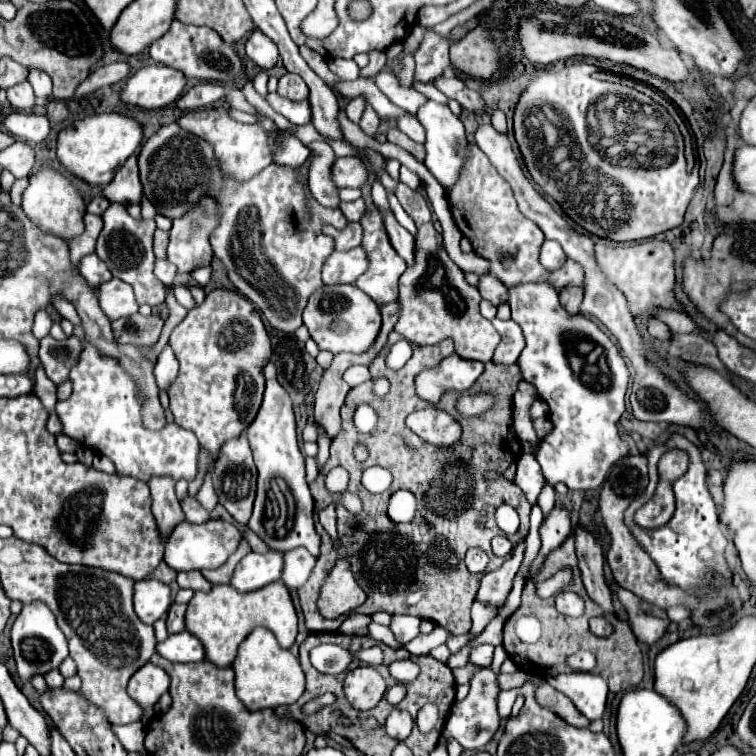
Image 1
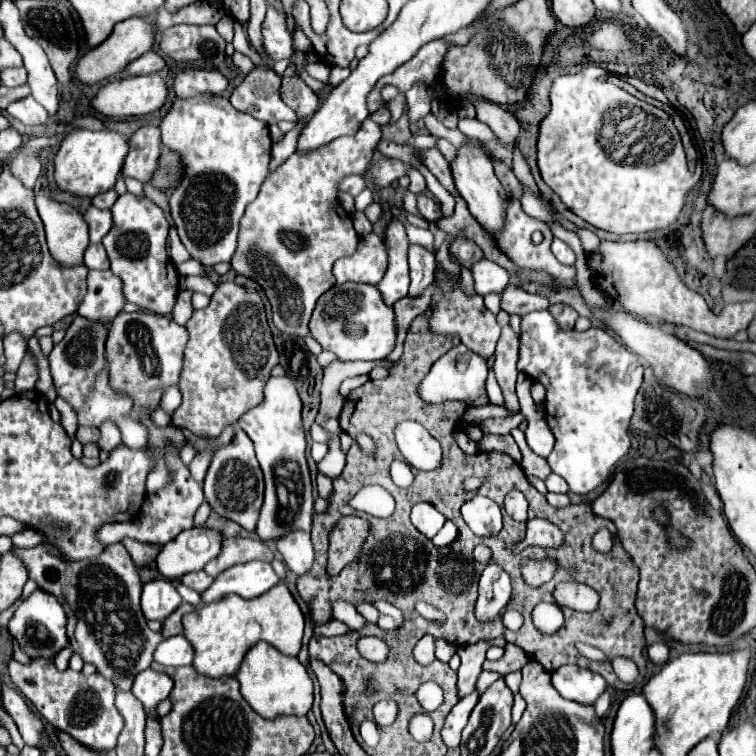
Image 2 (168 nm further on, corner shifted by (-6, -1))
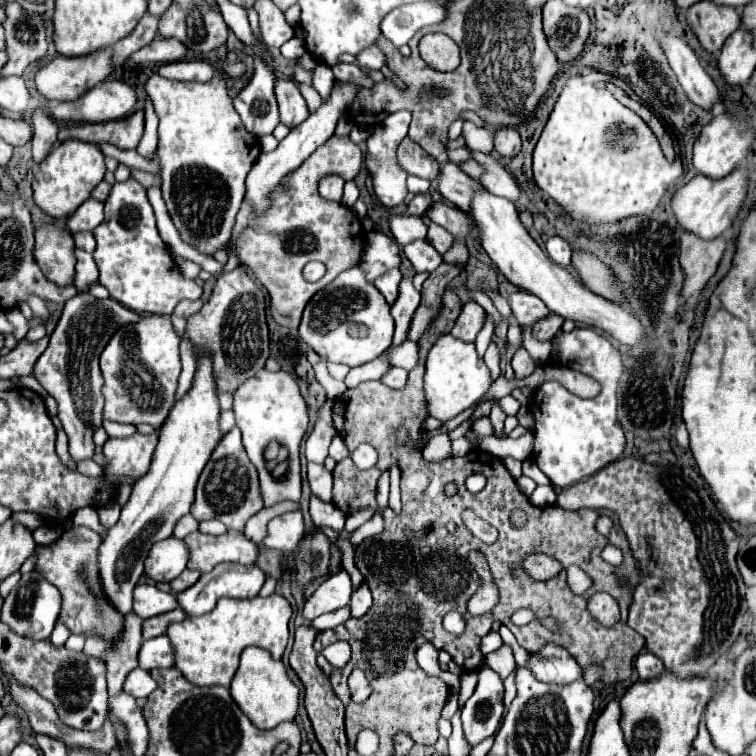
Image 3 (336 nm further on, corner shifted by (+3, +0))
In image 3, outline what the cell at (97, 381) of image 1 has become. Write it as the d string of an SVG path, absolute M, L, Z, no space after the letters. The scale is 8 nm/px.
M105 421L105 431L109 433L109 437L129 437L129 435L135 433L137 429L135 429L133 425L123 425L123 423Z

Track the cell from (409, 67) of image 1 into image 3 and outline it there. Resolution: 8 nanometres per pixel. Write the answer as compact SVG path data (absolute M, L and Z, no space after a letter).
M405 137L399 143L397 159L409 175L417 175L417 177L427 179L427 181L433 181L435 177L439 177L439 163L409 137Z

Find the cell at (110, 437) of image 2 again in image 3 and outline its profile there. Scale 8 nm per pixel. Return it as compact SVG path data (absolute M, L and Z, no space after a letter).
M149 315L139 323L121 327L101 353L101 373L105 379L103 417L133 425L147 423L159 429L175 403L181 373L179 343L181 339L173 331L169 317Z

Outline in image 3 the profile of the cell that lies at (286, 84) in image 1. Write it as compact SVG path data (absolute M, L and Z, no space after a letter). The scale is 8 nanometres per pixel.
M279 79L275 83L275 97L279 105L279 121L289 129L301 125L309 115L305 99L301 97L295 83L291 83L289 79Z

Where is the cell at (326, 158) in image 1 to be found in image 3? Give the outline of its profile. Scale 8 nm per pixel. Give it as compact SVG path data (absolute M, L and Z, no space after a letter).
M347 181L347 183L345 183L345 193L343 193L343 205L351 207L351 205L357 201L357 197L359 197L357 185L355 185L353 181Z

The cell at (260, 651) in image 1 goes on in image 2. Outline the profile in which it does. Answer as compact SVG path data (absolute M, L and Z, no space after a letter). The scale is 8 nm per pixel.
M258 642L246 652L236 678L240 682L244 700L252 706L254 712L268 720L276 718L278 714L306 716L312 708L312 678L308 676L308 670L298 662L298 658L284 656L268 642Z

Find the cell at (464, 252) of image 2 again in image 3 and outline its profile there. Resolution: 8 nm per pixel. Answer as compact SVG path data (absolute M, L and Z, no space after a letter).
M431 223L431 225L429 225L429 233L427 233L427 241L429 241L429 243L443 255L443 253L451 247L453 237L451 237L441 225Z

